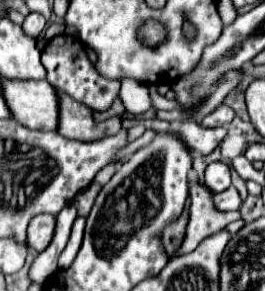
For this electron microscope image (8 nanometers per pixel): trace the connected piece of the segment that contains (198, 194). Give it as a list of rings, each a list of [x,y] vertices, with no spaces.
[[[201,184],[191,186],[189,198],[191,198],[189,222],[187,222],[185,238],[183,238],[181,246],[177,248],[175,256],[193,252],[205,238],[221,232],[227,224],[231,224],[233,220],[239,220],[239,218],[241,218],[239,212],[219,214],[219,212],[215,210],[213,202],[211,202],[211,192],[207,192]]]

